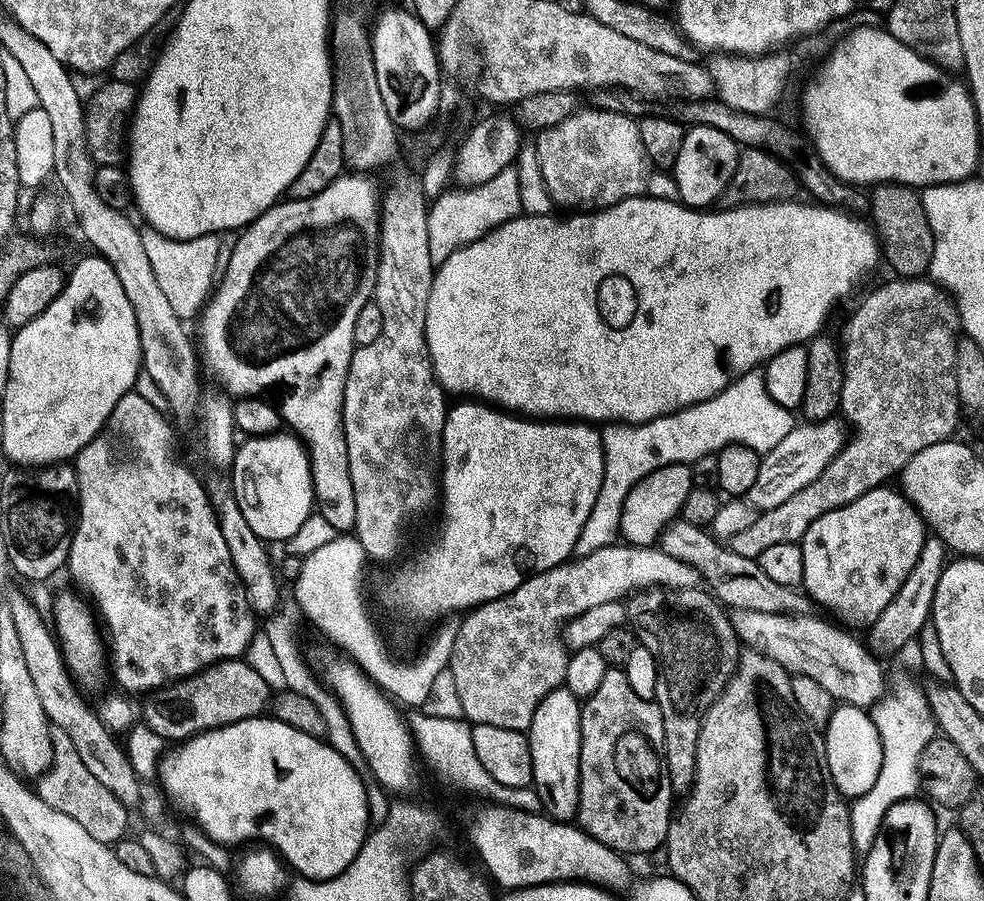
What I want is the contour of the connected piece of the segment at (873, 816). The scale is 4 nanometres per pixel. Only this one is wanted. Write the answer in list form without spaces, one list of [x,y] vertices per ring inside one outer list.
[[[900,680],[891,685],[890,694],[876,701],[870,709],[874,726],[880,735],[884,747],[882,754],[882,770],[878,774],[878,782],[866,790],[866,794],[855,797],[851,801],[852,843],[857,849],[867,850],[880,832],[884,815],[891,804],[917,795],[920,788],[918,765],[922,750],[938,734],[936,719],[932,717],[932,707],[928,705],[927,695],[916,684],[908,680]]]

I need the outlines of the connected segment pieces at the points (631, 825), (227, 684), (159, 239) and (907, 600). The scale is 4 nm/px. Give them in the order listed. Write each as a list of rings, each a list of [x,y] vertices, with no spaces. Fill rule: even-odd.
[[[609,666],[606,670],[606,675],[603,676],[602,682],[598,686],[598,690],[594,690],[594,694],[590,694],[580,706],[580,777],[578,778],[578,806],[574,817],[575,823],[590,838],[602,842],[602,846],[610,846],[615,852],[621,854],[652,852],[655,848],[657,851],[663,849],[664,839],[668,836],[668,827],[674,815],[672,799],[674,799],[674,793],[664,759],[664,731],[662,730],[660,708],[655,700],[638,698],[638,694],[634,694],[634,689],[631,688],[630,682],[626,682],[623,667]]]
[[[237,658],[211,664],[193,676],[184,676],[167,688],[147,693],[143,700],[142,723],[165,742],[183,742],[191,736],[261,715],[269,707],[270,689],[246,659]]]
[[[143,225],[140,228],[140,237],[146,258],[150,259],[150,266],[154,269],[158,286],[161,287],[169,305],[173,307],[174,314],[185,322],[191,321],[190,318],[195,319],[207,303],[214,286],[212,275],[218,255],[218,236],[212,233],[188,240],[176,240]]]
[[[929,535],[918,554],[918,562],[914,562],[914,570],[906,574],[902,586],[898,586],[898,594],[890,598],[886,610],[882,610],[882,614],[878,614],[878,618],[870,626],[870,632],[872,632],[870,640],[873,644],[871,647],[877,653],[899,653],[907,644],[913,643],[924,629],[924,625],[929,623],[934,590],[938,590],[938,578],[942,578],[942,570],[946,563],[944,555],[946,555],[946,549],[939,535]]]

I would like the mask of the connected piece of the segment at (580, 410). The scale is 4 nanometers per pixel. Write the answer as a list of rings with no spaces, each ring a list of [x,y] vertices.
[[[641,194],[632,196],[629,200],[618,202],[609,208],[602,208],[599,212],[585,212],[583,214],[568,214],[565,220],[559,220],[556,214],[550,216],[526,216],[519,215],[514,220],[507,220],[502,226],[490,230],[482,238],[454,250],[446,262],[435,269],[430,286],[430,298],[426,306],[426,342],[428,343],[428,353],[432,359],[432,369],[436,375],[436,381],[444,388],[445,393],[456,395],[456,398],[475,398],[480,402],[487,402],[509,414],[519,414],[525,418],[563,418],[568,422],[619,422],[621,424],[644,424],[648,420],[653,420],[659,416],[668,416],[672,412],[680,412],[684,408],[689,408],[695,404],[706,402],[723,390],[733,380],[744,376],[747,372],[759,369],[761,365],[778,355],[780,351],[786,350],[792,345],[803,345],[814,336],[821,335],[824,323],[828,320],[828,315],[832,312],[832,307],[839,300],[844,300],[852,292],[852,287],[863,278],[867,272],[872,272],[882,260],[879,243],[876,233],[863,219],[849,214],[847,211],[830,208],[815,202],[808,204],[796,204],[795,199],[781,200],[779,204],[742,204],[739,206],[728,206],[725,212],[712,212],[716,210],[697,210],[689,208],[687,204],[682,204],[676,200],[655,200],[652,196]]]

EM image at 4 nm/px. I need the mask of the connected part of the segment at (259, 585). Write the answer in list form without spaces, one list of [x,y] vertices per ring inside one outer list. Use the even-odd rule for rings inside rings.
[[[227,483],[218,485],[216,489],[213,487],[210,497],[220,522],[222,538],[226,538],[226,546],[230,546],[230,558],[234,562],[234,570],[238,570],[238,578],[242,578],[249,606],[257,614],[275,612],[280,607],[282,593],[280,594],[280,584],[276,581],[276,572],[272,569],[272,560],[268,557],[269,545],[261,540],[258,534],[254,534],[254,530],[250,530],[246,518],[242,518],[242,510],[238,510],[236,497],[232,495],[232,489]]]

